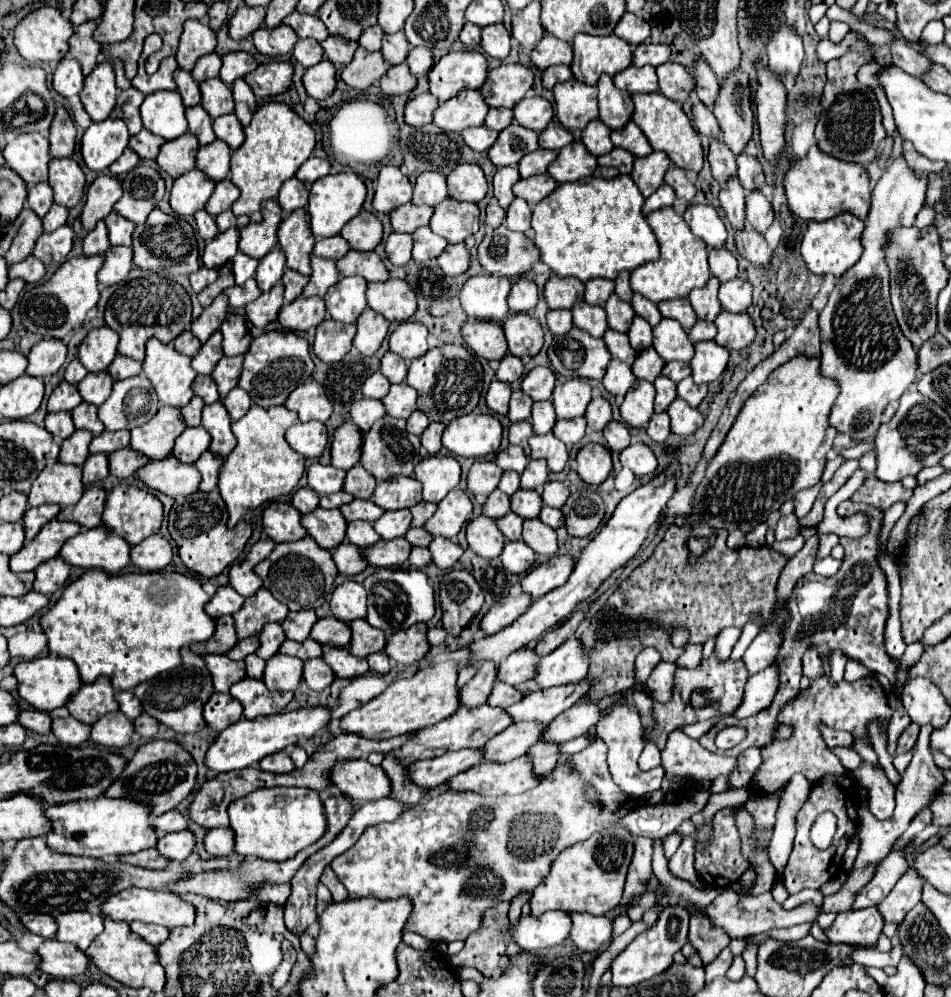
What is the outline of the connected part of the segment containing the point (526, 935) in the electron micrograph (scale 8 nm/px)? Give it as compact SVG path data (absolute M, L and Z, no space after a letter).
M550 910L542 916L522 916L518 926L508 930L508 936L523 951L541 958L543 962L551 962L550 948L560 946L568 940L572 930L572 918L566 910Z

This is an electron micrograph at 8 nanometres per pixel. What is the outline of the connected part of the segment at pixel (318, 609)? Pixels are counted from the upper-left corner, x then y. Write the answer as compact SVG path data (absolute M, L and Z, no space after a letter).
M310 536L296 542L276 544L272 554L256 566L256 574L262 578L264 588L268 588L276 600L286 604L288 610L312 610L320 618L330 616L328 602L338 570L332 560L332 552L320 548Z

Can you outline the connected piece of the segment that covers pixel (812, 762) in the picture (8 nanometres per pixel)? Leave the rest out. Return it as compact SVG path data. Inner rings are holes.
M822 658L822 668L824 674L816 680L812 680L810 688L800 692L794 700L786 702L784 708L778 714L778 722L786 724L792 728L792 736L786 740L774 740L772 744L766 744L762 748L762 764L754 772L754 776L749 783L752 790L757 791L776 791L786 780L790 780L796 772L806 774L810 782L816 782L824 774L836 774L844 776L850 774L840 758L824 744L818 724L824 722L834 730L846 730L858 740L864 740L870 744L868 736L868 726L872 720L878 720L882 728L888 726L892 718L892 710L886 700L886 692L880 686L880 682L874 676L866 676L856 682L840 682L830 686L830 664L828 658ZM752 783L752 784L751 784Z

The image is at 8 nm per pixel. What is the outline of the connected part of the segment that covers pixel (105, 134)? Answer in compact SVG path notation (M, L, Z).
M108 116L106 120L92 124L80 142L86 166L96 172L106 170L128 146L128 136L124 120L118 116Z

